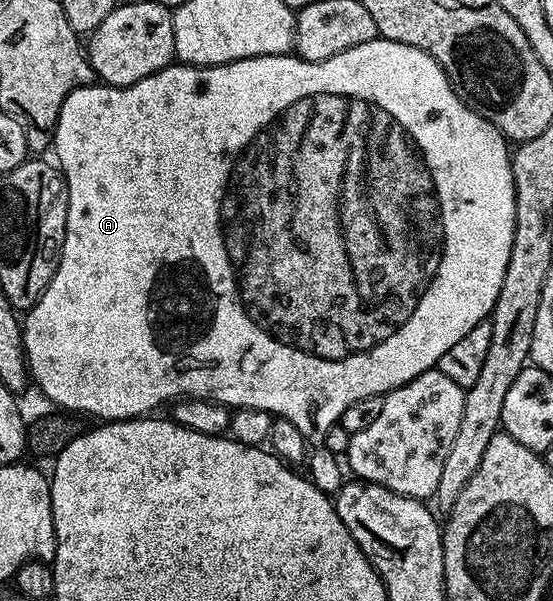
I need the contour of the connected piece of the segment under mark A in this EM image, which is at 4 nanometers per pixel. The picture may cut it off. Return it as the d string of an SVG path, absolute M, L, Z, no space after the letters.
M375 38L372 42L352 46L320 62L308 62L296 54L283 54L244 58L236 62L209 66L195 66L189 62L178 63L171 62L164 70L148 78L140 78L140 82L129 84L126 88L115 88L101 82L77 88L72 90L72 94L68 94L68 98L64 98L64 106L60 106L60 114L52 137L52 152L58 155L56 164L66 178L68 190L66 237L62 257L56 266L56 274L52 274L52 282L48 282L44 294L28 309L21 321L22 345L26 351L29 379L33 387L35 384L52 403L59 404L62 407L59 409L63 413L77 414L82 418L95 416L95 421L98 422L146 418L157 413L154 411L161 404L169 405L179 398L189 398L212 400L230 410L251 408L257 412L268 412L279 420L292 422L292 426L296 426L296 430L304 434L307 442L325 441L330 427L341 421L344 410L348 410L352 402L360 402L360 398L369 396L382 396L402 384L407 384L412 378L431 371L438 365L440 358L444 358L445 352L452 350L452 346L456 346L456 342L460 342L460 338L468 334L468 330L483 323L494 311L500 286L504 286L504 270L508 270L508 258L512 255L512 238L516 234L516 190L510 165L511 145L502 132L496 130L496 126L492 126L492 122L476 114L476 110L467 106L456 94L456 90L452 90L436 58L432 58L416 46L404 46L404 42Z

